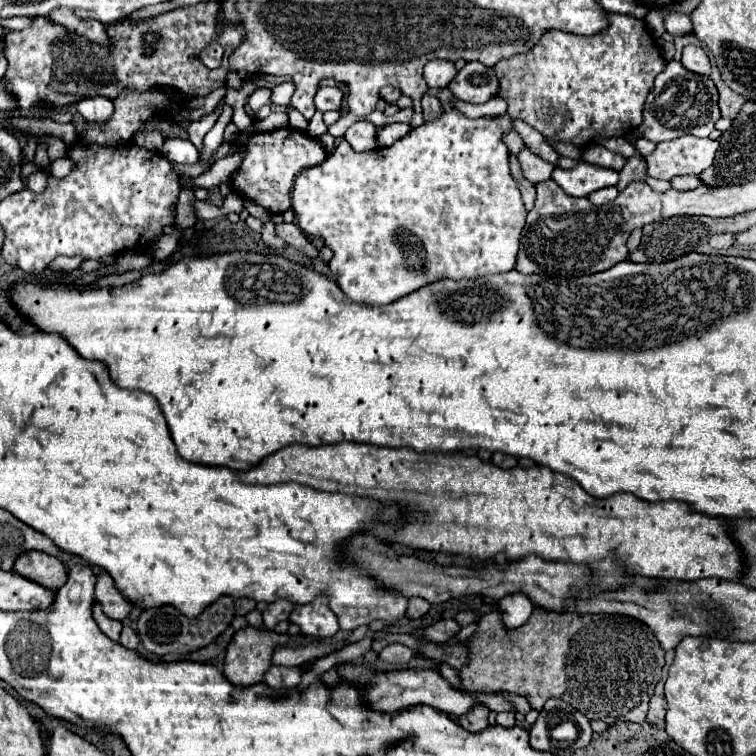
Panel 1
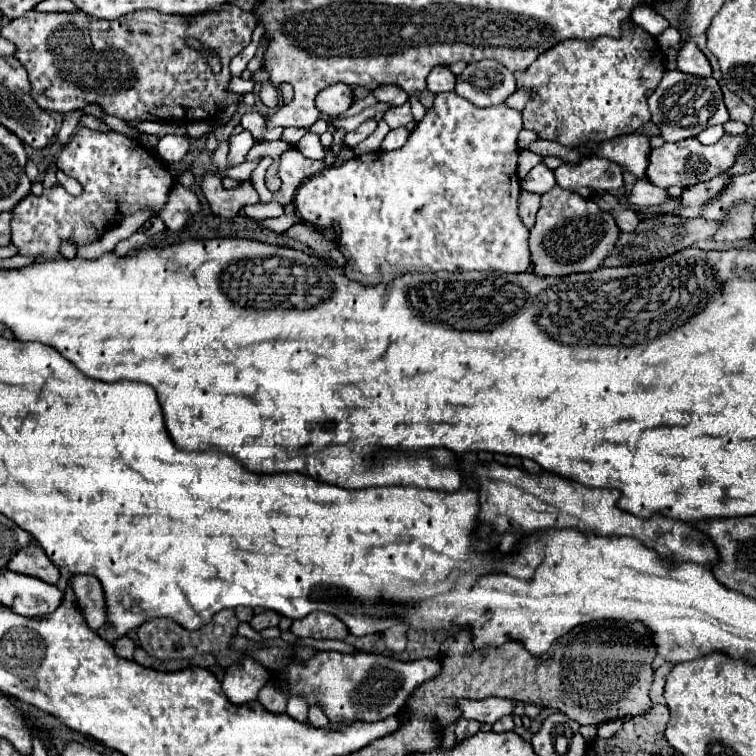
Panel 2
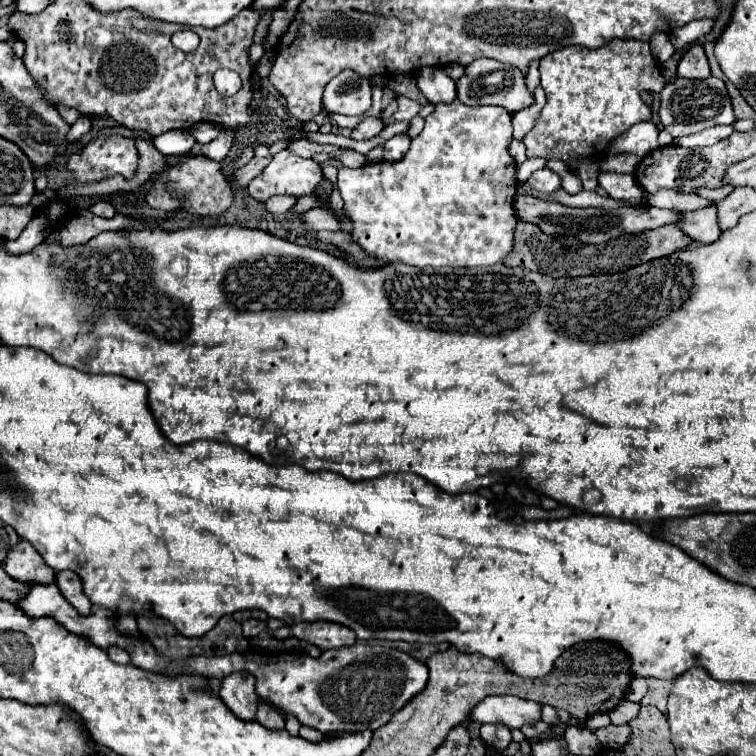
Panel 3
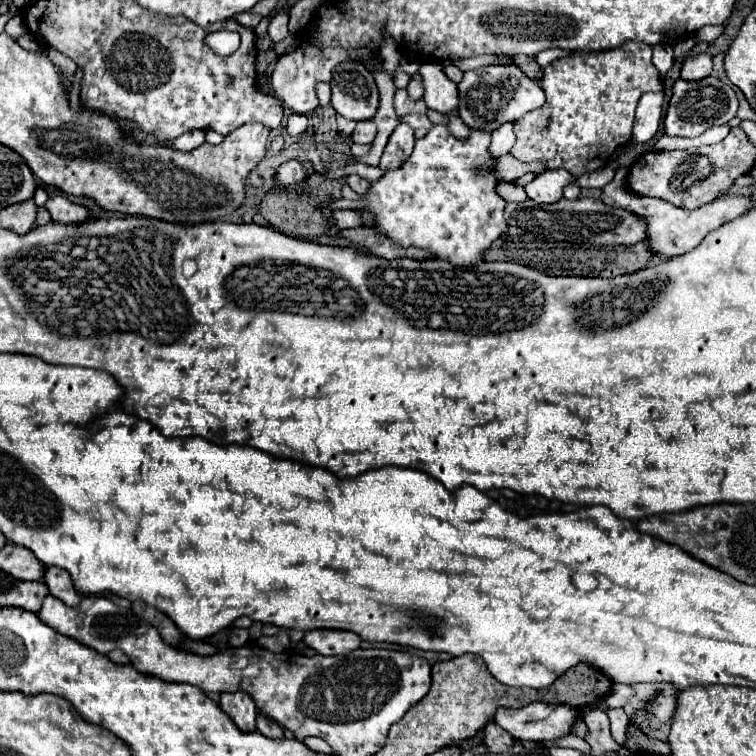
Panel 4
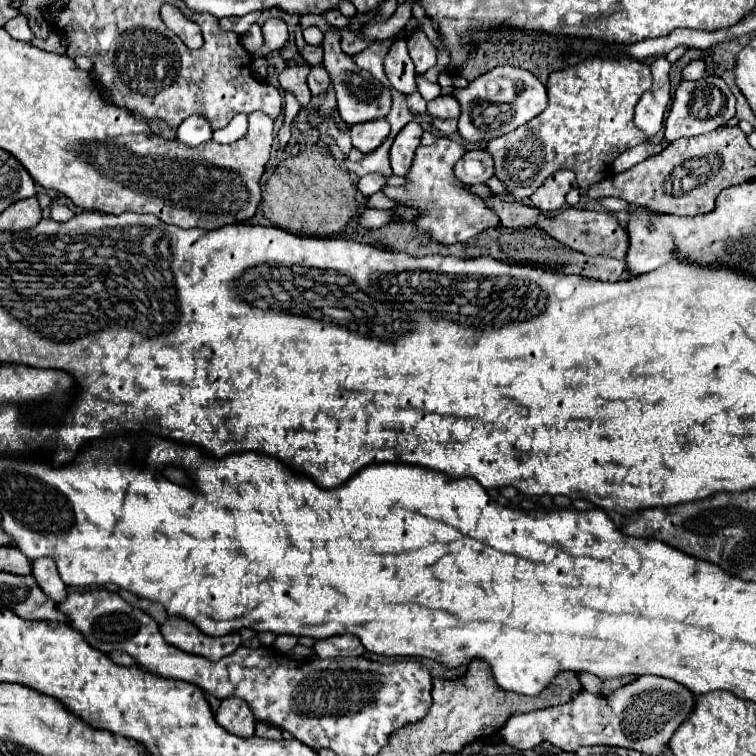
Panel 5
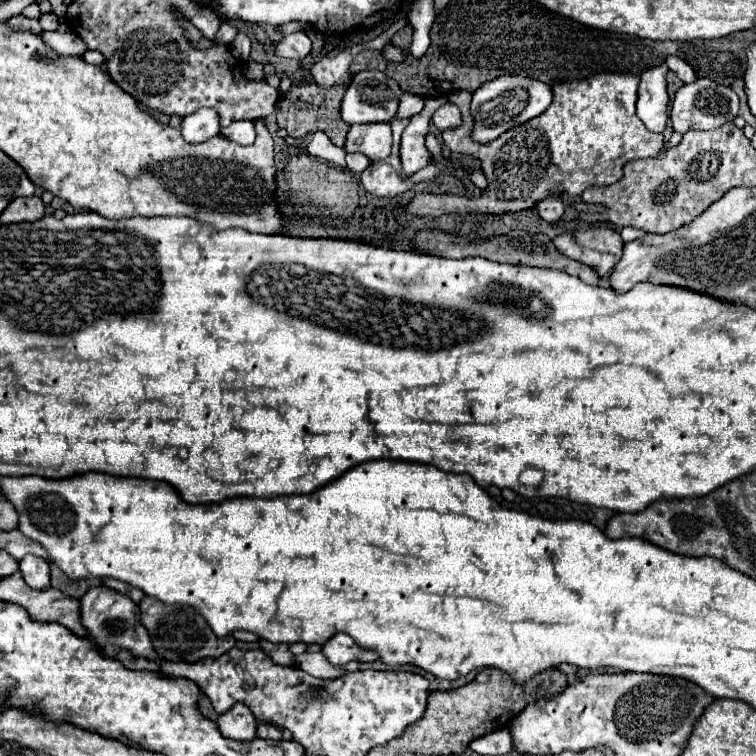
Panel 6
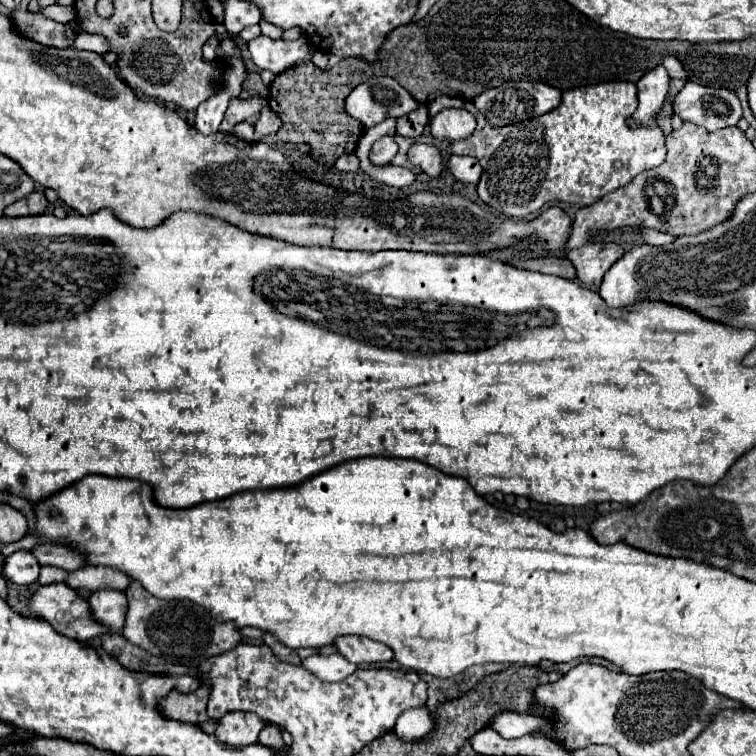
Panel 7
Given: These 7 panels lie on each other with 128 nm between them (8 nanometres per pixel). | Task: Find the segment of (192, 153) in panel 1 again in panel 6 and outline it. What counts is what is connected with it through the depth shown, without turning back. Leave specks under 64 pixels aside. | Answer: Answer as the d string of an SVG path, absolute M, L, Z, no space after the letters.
M200 108L198 112L182 118L182 136L188 142L204 142L220 134L218 114L212 108Z

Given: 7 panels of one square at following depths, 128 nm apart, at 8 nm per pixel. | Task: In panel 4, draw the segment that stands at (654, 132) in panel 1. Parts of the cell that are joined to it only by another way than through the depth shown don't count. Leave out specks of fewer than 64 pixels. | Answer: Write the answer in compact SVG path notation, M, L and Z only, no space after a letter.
M708 76L698 82L676 80L672 88L672 98L668 102L666 116L664 116L664 130L668 136L694 138L712 126L726 124L730 118L736 116L736 108L738 108L738 100L734 90L714 76Z

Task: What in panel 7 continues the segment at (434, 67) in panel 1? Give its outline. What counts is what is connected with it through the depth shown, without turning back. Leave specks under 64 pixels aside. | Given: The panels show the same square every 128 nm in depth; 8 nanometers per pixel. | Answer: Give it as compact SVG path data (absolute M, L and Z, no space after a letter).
M444 108L430 122L432 136L440 140L458 140L468 138L476 128L476 118L464 108Z

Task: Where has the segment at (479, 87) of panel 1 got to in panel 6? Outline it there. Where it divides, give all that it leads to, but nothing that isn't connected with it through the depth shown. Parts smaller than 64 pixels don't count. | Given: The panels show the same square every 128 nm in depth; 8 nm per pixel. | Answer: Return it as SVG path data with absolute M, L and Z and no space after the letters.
M498 76L496 80L490 80L488 84L476 88L476 94L472 94L470 112L474 116L474 126L470 138L476 140L478 144L488 144L500 138L506 130L540 116L550 104L552 90L544 82L522 76Z

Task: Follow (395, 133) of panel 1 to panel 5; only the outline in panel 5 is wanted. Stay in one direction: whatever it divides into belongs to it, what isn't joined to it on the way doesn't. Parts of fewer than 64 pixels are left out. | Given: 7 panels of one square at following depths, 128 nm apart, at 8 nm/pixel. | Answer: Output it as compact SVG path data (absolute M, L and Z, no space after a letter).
M408 122L398 136L394 138L394 144L390 148L390 166L396 176L404 176L412 164L414 150L420 146L422 126L418 122Z

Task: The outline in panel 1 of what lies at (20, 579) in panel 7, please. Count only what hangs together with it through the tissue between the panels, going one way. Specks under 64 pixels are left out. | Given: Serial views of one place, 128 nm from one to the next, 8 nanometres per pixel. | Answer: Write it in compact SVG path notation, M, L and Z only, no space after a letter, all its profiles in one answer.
M106 572L98 574L96 580L96 600L102 604L102 610L106 616L114 618L114 620L126 620L130 616L130 612L136 608L116 586L112 576L108 576Z

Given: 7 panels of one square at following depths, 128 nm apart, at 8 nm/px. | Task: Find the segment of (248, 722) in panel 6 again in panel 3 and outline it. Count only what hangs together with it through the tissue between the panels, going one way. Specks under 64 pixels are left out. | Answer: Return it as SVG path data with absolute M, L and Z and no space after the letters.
M236 672L222 680L220 698L242 720L256 718L256 706L258 706L260 698L256 696L254 680L256 680L256 676L250 676L246 672Z

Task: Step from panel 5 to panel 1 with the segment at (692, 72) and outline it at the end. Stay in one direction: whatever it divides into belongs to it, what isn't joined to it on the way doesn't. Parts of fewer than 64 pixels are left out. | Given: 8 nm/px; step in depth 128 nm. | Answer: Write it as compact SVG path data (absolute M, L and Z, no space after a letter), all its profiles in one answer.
M694 44L684 46L684 50L682 50L682 64L684 64L684 68L688 68L688 70L692 70L696 74L704 74L704 76L710 74L708 54L700 46L694 46Z

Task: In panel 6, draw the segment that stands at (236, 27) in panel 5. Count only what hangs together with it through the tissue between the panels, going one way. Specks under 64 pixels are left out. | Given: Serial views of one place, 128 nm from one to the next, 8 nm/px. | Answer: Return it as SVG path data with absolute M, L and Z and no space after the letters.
M224 20L224 22L220 24L220 30L218 30L218 34L216 34L216 40L218 40L218 42L224 42L224 44L230 44L230 42L236 38L236 34L238 34L238 28Z

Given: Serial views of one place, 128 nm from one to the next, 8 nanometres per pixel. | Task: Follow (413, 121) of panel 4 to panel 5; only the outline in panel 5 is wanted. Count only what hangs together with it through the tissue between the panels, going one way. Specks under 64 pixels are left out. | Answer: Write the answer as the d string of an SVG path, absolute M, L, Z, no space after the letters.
M432 118L432 126L438 128L444 136L450 136L456 132L456 120L440 120L440 118Z

